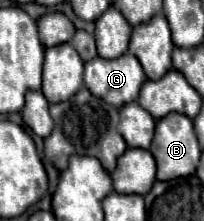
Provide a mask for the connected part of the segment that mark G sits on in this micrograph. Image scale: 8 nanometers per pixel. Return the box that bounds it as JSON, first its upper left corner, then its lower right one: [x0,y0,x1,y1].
[84,53,146,107]

